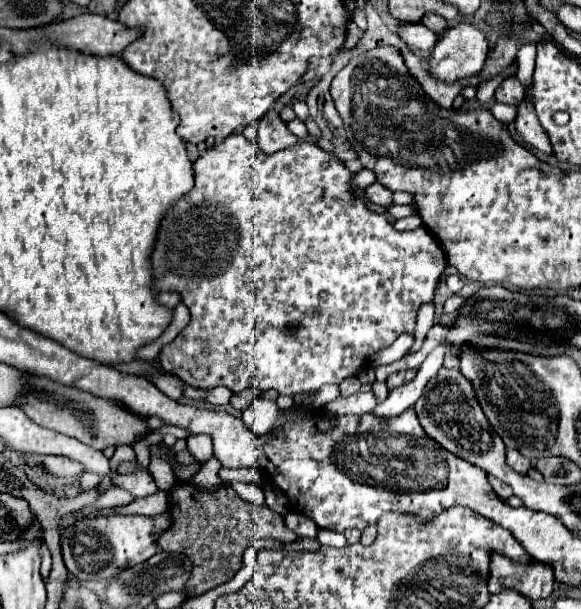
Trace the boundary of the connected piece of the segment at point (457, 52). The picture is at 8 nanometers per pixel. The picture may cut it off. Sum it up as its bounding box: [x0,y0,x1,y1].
[429,22,489,82]

